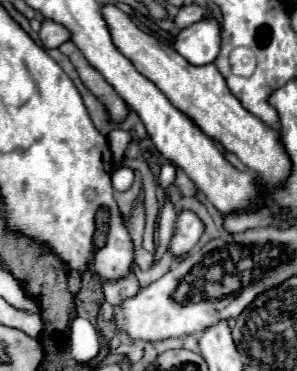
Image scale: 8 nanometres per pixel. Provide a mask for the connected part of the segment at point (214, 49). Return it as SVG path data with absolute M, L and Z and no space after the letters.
M212 16L184 28L174 40L174 50L194 66L214 62L220 52L220 46L222 46L220 24Z

